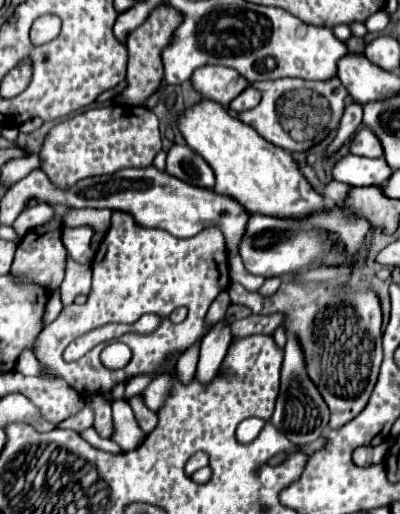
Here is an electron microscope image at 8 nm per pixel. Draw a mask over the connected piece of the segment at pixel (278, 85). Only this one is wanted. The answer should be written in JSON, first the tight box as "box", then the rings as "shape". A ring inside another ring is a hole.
{"box":[238,76,348,152],"shape":[[[334,76],[334,78],[328,78],[328,80],[320,80],[320,82],[318,82],[318,80],[302,80],[302,78],[278,78],[278,80],[266,80],[266,82],[256,82],[256,84],[254,84],[254,86],[256,86],[256,88],[258,88],[258,90],[260,90],[260,92],[262,92],[262,102],[260,102],[260,104],[258,104],[258,106],[256,106],[256,108],[254,108],[254,110],[244,110],[244,112],[240,112],[240,114],[238,114],[238,120],[240,120],[240,122],[244,122],[244,124],[248,124],[248,126],[252,126],[252,128],[254,128],[254,130],[256,130],[256,132],[258,132],[258,134],[260,134],[260,136],[262,136],[262,138],[264,138],[264,140],[268,140],[268,142],[272,142],[272,144],[274,144],[274,146],[280,146],[280,148],[284,148],[284,150],[288,150],[288,152],[306,152],[306,150],[310,150],[310,148],[312,148],[312,146],[314,146],[314,144],[318,144],[318,142],[322,142],[322,140],[324,140],[324,138],[326,138],[326,136],[328,136],[328,134],[330,134],[330,132],[332,132],[332,130],[334,130],[334,128],[338,128],[338,124],[340,124],[340,118],[342,118],[342,114],[344,114],[344,100],[346,100],[346,96],[348,96],[348,90],[346,90],[346,88],[344,88],[344,86],[342,86],[342,82],[340,82],[340,78],[338,78],[338,76]],[[318,110],[320,110],[320,116],[318,116],[318,120],[316,120],[316,122],[310,122],[310,124],[312,124],[312,126],[316,126],[316,128],[318,128],[318,142],[316,142],[316,140],[314,140],[314,138],[312,138],[312,140],[310,140],[310,138],[304,138],[304,136],[306,136],[306,132],[304,132],[304,130],[306,130],[306,124],[308,124],[308,112],[318,112]]]}

